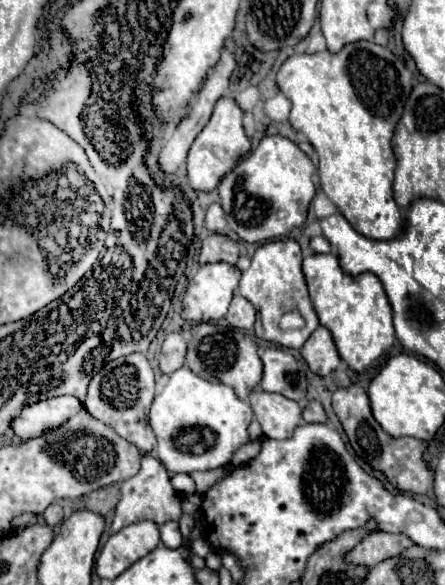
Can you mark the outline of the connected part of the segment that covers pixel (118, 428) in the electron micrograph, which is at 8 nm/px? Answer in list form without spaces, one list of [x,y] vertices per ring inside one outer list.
[[[132,353],[110,361],[92,377],[84,407],[92,417],[110,425],[122,439],[136,445],[138,451],[146,455],[156,447],[156,437],[148,425],[148,409],[152,405],[152,399],[154,399],[154,369],[142,353]]]

